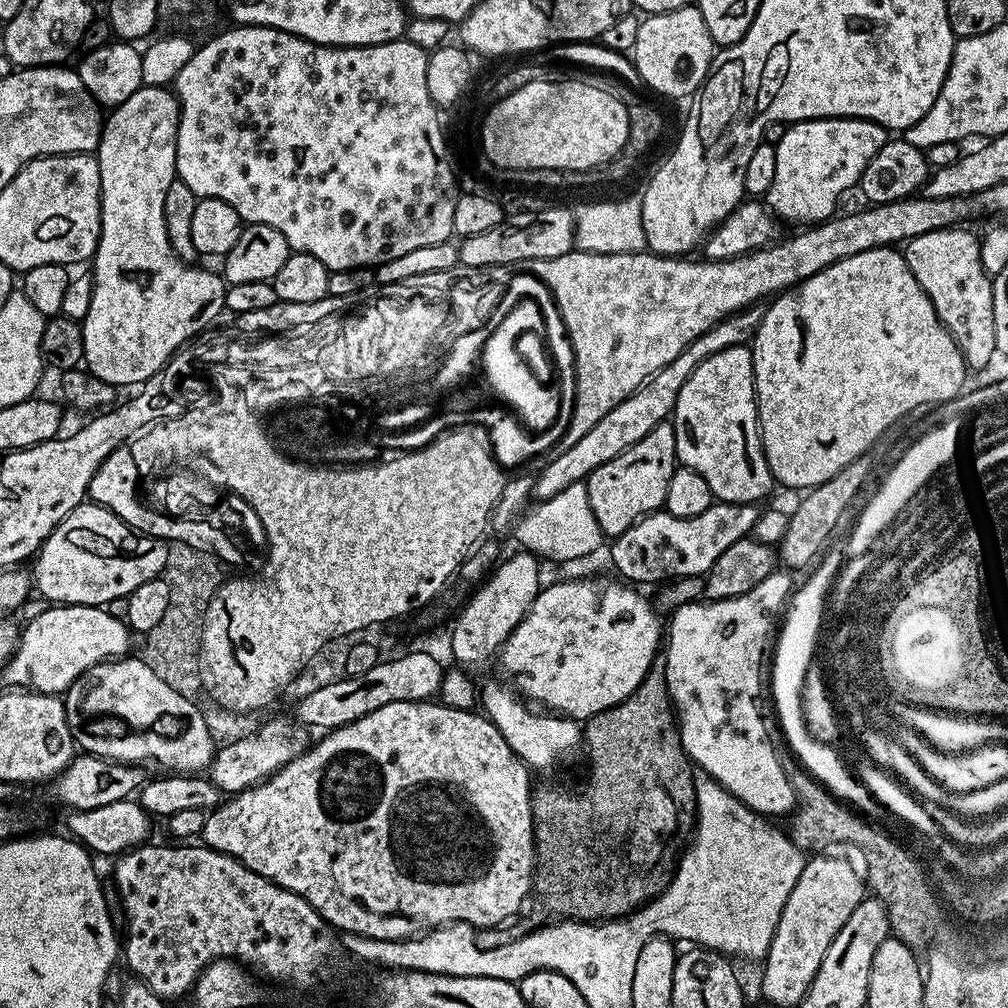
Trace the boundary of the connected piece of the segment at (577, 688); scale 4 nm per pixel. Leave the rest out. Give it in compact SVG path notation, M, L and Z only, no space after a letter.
M560 580L549 588L541 587L530 610L498 653L501 666L516 676L515 687L525 701L577 722L587 722L594 714L625 700L644 681L662 648L662 620L660 624L647 598L639 596L635 587L617 583L600 589L592 580Z

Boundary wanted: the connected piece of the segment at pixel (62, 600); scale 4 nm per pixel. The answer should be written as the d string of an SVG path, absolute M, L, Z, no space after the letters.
M85 502L79 504L59 526L44 537L39 552L34 557L36 565L30 568L30 575L34 581L35 591L41 592L53 605L62 604L91 604L93 606L111 605L111 600L123 601L142 582L155 580L161 575L166 566L168 544L163 540L156 540L152 536L145 536L124 524L110 510L100 504Z

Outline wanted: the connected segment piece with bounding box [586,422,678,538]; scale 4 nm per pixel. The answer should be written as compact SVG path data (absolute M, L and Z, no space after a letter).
M665 422L654 426L642 442L634 442L630 450L591 472L586 481L590 510L594 510L594 518L598 518L598 526L605 537L620 536L644 516L663 509L666 486L670 486L670 478L677 467L676 435L671 423Z

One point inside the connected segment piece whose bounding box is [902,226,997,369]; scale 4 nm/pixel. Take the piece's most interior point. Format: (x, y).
(947, 262)

